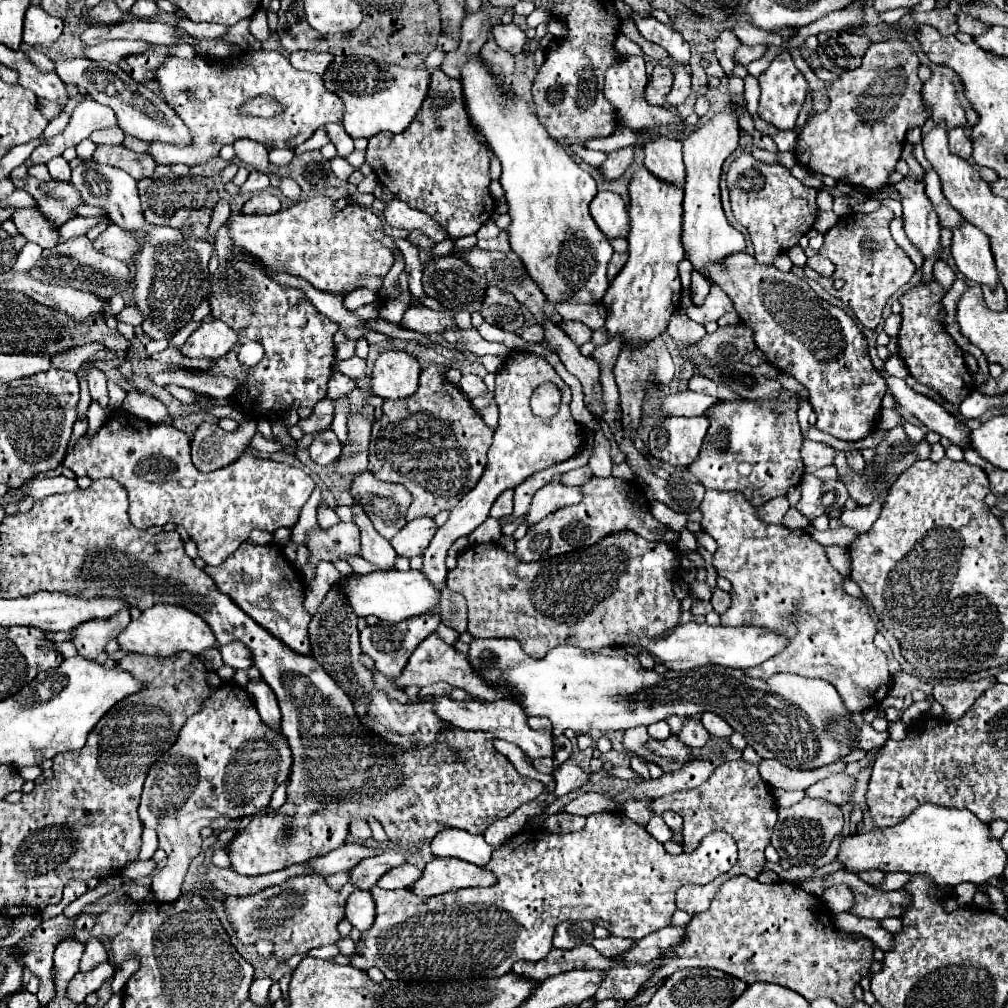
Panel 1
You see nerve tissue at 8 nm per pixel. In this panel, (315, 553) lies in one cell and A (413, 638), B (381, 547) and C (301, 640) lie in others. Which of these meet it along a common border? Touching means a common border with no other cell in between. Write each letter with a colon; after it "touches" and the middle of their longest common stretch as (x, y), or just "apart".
A: apart
B: touches (359, 536)
C: touches (302, 578)

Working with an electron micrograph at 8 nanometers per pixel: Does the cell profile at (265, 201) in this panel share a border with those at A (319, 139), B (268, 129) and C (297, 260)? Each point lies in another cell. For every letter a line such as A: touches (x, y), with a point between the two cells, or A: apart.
A: apart
B: apart
C: touches (261, 214)

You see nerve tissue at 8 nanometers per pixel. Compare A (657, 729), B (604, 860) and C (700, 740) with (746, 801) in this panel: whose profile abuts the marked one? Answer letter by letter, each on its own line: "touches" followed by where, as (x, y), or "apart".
A: apart
B: touches (729, 836)
C: apart

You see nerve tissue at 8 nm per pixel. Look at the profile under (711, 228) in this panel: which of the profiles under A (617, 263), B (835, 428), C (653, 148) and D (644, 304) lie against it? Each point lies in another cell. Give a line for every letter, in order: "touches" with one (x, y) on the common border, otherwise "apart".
A: apart
B: touches (721, 260)
C: touches (684, 166)
D: touches (681, 223)

